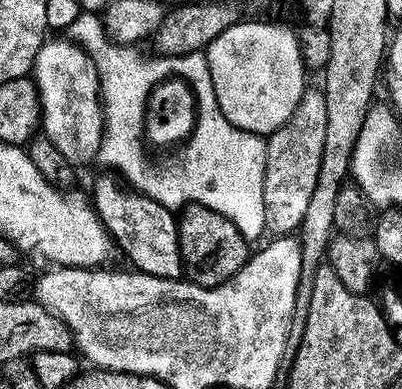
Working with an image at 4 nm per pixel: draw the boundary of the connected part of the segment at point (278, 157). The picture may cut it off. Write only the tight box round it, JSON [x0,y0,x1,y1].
[265,93,329,235]

